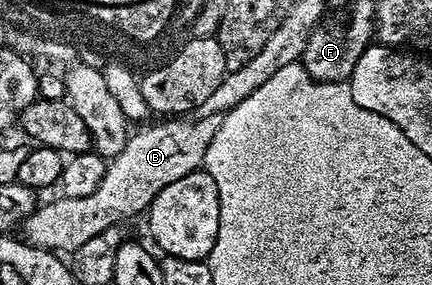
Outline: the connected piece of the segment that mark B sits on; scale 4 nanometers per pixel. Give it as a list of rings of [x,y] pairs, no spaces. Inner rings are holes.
[[[172,117],[167,121],[160,121],[156,127],[143,126],[143,131],[138,131],[129,136],[120,149],[120,153],[113,156],[106,164],[106,172],[100,185],[97,185],[88,197],[57,197],[51,203],[35,206],[33,213],[23,219],[20,224],[20,235],[31,247],[43,247],[45,251],[55,253],[73,253],[86,244],[96,233],[104,233],[104,229],[125,224],[125,219],[138,215],[149,208],[150,202],[158,196],[160,189],[172,185],[172,181],[180,181],[188,173],[199,170],[206,162],[208,145],[212,145],[212,137],[216,133],[219,120],[214,117]]]

